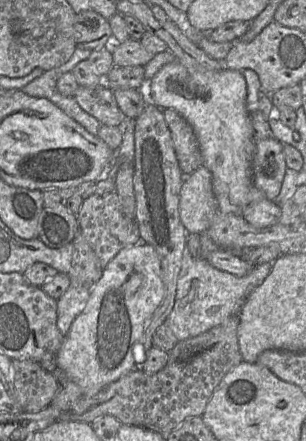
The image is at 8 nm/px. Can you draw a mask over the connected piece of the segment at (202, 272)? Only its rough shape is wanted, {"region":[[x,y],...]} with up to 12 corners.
{"region":[[186,254],[176,328],[198,335],[240,313],[273,262],[238,277]]}

